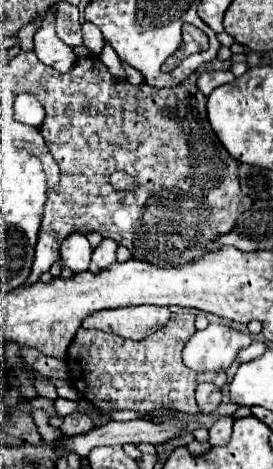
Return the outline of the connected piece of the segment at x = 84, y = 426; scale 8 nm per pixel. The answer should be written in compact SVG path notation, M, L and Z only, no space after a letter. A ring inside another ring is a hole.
M71 413L71 415L65 417L65 421L61 425L61 431L65 435L81 435L81 433L91 431L93 427L95 425L93 425L89 415L85 415L85 413Z

